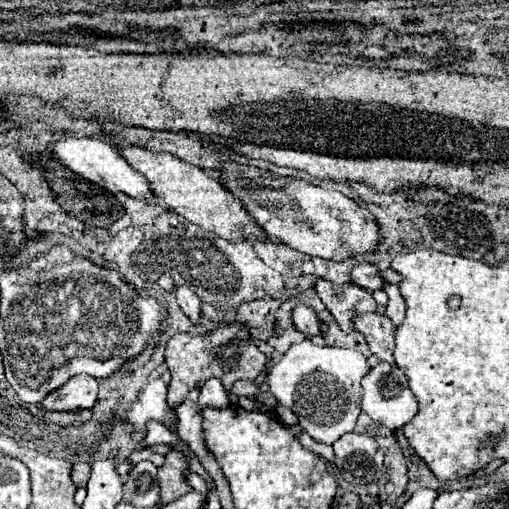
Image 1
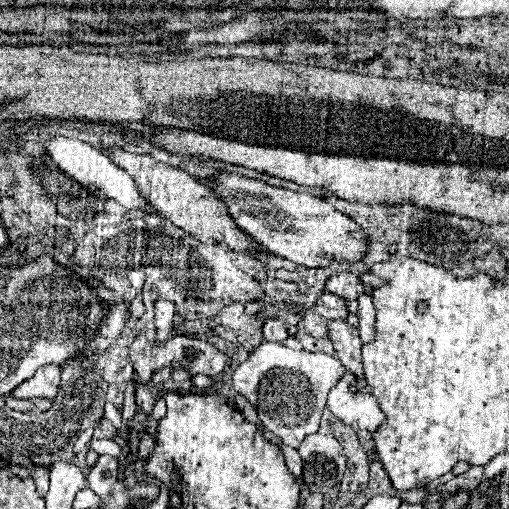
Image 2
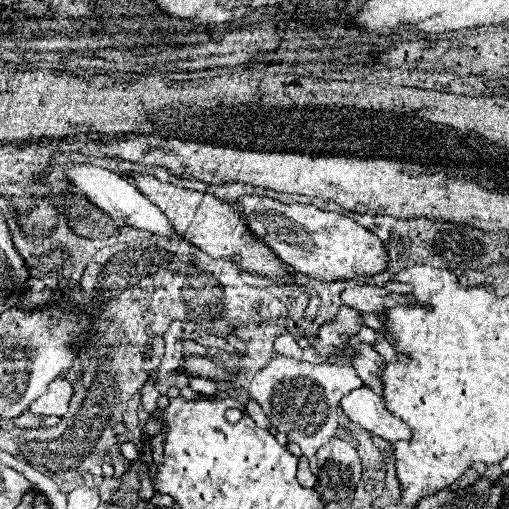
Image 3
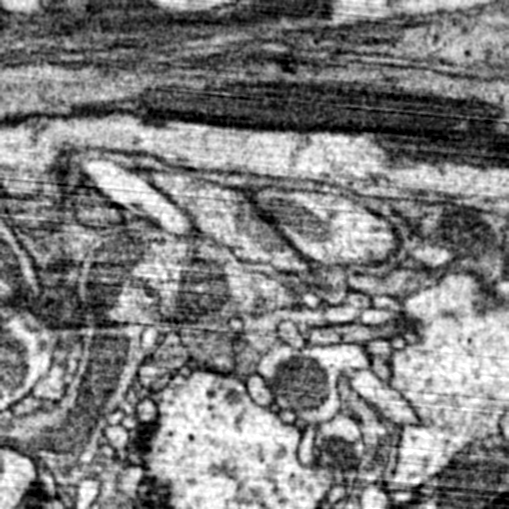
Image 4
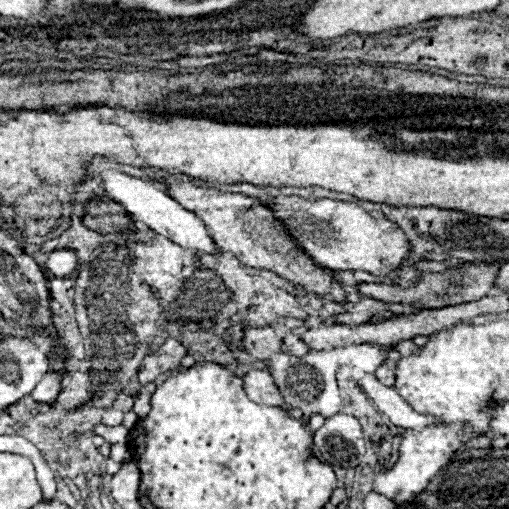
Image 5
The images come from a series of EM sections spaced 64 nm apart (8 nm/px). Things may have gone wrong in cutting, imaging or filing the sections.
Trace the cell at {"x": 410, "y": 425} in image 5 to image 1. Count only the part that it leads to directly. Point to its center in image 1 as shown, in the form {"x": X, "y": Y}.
{"x": 387, "y": 397}

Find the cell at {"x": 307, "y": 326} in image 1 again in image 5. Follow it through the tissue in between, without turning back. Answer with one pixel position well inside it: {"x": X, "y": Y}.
{"x": 292, "y": 340}

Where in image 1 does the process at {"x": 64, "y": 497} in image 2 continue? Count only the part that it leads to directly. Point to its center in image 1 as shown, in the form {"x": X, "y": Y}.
{"x": 105, "y": 490}

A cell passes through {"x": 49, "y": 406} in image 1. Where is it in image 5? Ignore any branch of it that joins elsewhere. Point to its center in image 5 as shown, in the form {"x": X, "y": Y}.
{"x": 46, "y": 392}

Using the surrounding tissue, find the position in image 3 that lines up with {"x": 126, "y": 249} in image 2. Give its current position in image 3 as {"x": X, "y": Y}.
{"x": 134, "y": 262}

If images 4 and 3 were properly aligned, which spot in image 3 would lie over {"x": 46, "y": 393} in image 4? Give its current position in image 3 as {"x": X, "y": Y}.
{"x": 45, "y": 408}

